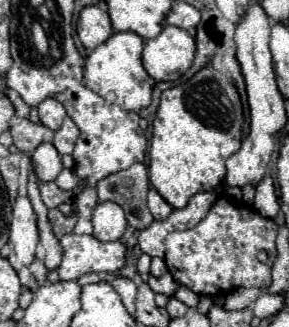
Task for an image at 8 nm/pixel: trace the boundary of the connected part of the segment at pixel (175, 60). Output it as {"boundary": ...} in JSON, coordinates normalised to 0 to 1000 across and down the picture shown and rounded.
{"boundary":[[[564,80],[550,110],[502,122],[495,202],[536,251],[599,245],[668,196],[668,171],[675,116],[619,80]]]}

